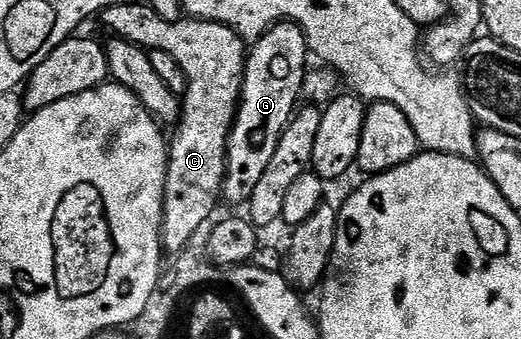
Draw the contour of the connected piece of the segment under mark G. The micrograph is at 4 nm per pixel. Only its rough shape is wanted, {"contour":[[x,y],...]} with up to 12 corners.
{"contour":[[282,20],[252,43],[229,133],[224,201],[248,203],[311,51]]}

